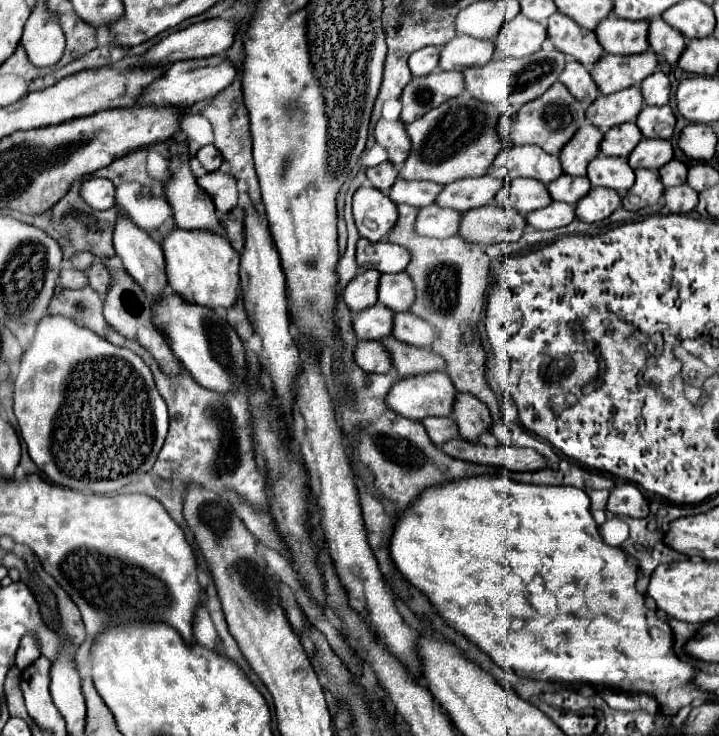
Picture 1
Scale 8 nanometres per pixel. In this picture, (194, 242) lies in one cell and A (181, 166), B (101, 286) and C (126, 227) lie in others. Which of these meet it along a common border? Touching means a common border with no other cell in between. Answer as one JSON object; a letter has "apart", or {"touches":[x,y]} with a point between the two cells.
{"A":{"touches":[201,228]},"B":"apart","C":{"touches":[164,266]}}

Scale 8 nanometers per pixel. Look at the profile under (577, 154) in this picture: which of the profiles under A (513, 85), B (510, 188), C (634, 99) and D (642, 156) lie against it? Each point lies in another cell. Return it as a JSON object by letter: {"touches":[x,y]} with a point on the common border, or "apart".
{"A":"apart","B":"apart","C":{"touches":[594,126]},"D":"apart"}

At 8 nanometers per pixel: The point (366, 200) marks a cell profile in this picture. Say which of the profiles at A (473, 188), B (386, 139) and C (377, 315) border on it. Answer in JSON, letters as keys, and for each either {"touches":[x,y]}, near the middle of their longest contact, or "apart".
{"A":"apart","B":"apart","C":"apart"}

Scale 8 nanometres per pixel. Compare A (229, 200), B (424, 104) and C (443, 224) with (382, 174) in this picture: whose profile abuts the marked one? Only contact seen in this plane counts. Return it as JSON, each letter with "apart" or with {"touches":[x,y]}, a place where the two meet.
{"A":"apart","B":"apart","C":"apart"}

